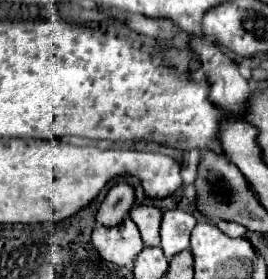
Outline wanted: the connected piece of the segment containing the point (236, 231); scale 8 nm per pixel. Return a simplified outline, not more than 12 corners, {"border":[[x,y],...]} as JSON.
{"border":[[221,220],[221,232],[231,238],[245,236],[247,228],[235,222]]}

